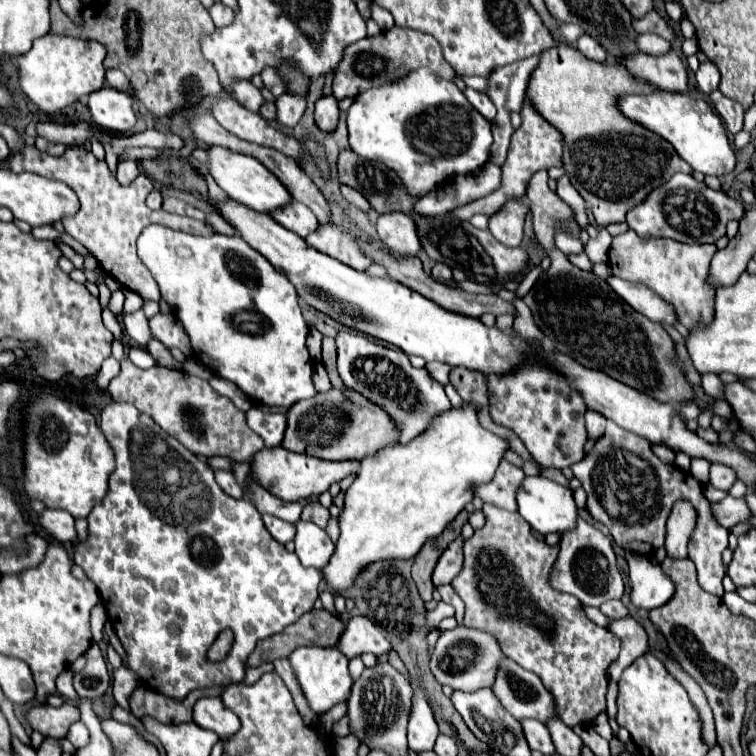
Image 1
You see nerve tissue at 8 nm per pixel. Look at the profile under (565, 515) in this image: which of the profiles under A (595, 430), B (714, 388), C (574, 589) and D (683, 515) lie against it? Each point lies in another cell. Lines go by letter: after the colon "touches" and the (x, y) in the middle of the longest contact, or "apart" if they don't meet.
A: apart
B: apart
C: touches (571, 530)
D: apart

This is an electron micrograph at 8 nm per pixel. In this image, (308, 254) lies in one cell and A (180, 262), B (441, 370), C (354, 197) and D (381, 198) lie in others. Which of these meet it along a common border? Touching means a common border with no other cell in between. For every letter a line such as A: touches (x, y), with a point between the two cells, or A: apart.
A: touches (271, 264)
B: touches (441, 362)
C: apart
D: apart

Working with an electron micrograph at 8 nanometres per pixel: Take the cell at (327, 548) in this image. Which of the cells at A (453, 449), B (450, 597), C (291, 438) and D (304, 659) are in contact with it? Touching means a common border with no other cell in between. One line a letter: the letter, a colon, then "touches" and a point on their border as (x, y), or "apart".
A: touches (330, 558)
B: apart
C: apart
D: apart

